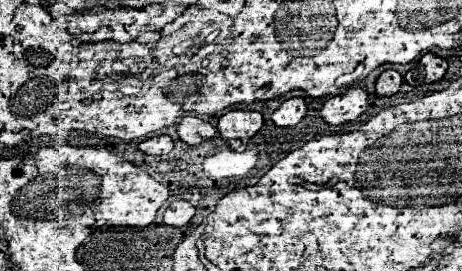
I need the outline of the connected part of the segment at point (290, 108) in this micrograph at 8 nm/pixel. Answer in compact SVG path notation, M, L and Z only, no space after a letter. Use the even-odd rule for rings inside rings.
M291 97L271 115L271 119L277 127L293 127L305 117L305 113L307 113L305 99L303 97Z

